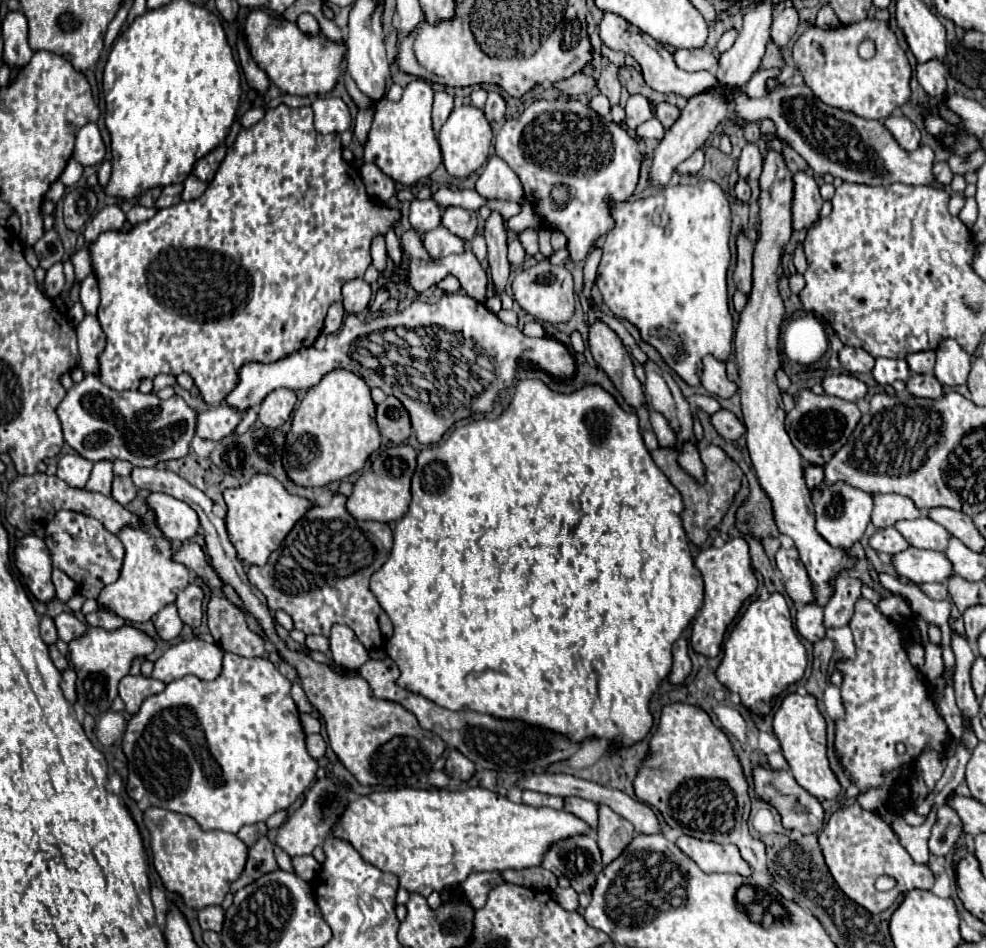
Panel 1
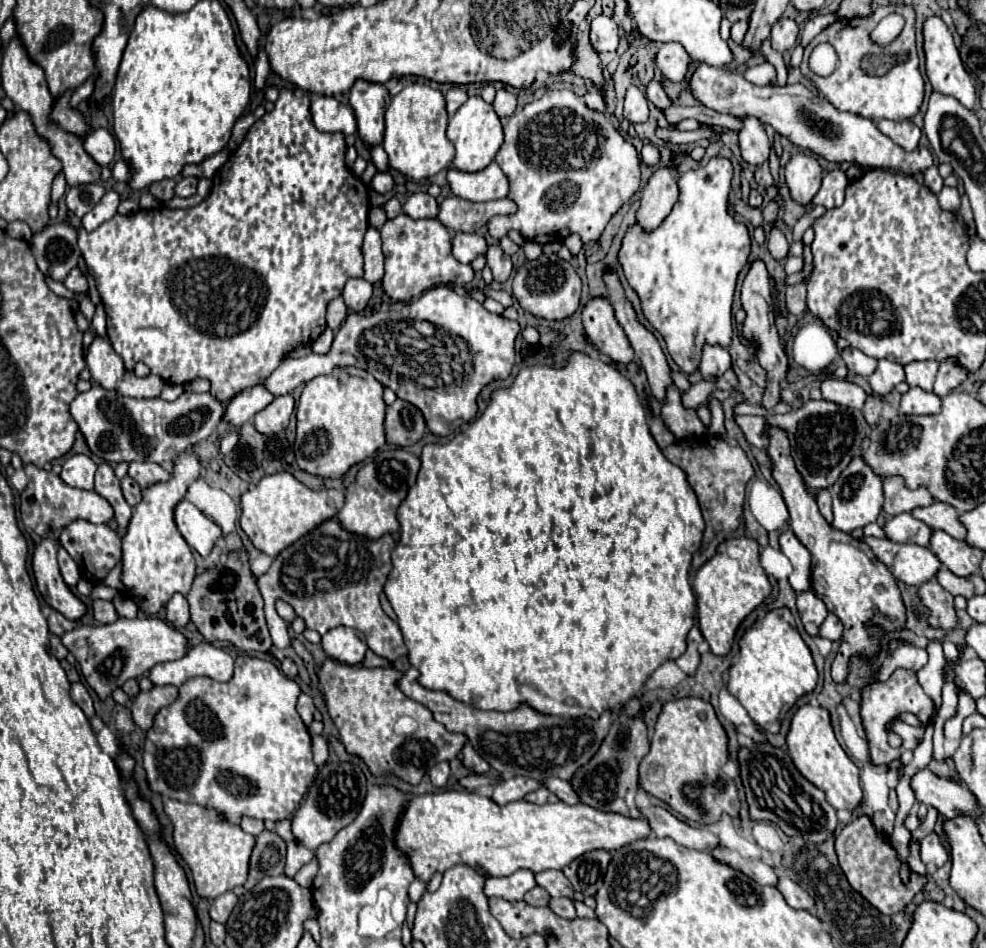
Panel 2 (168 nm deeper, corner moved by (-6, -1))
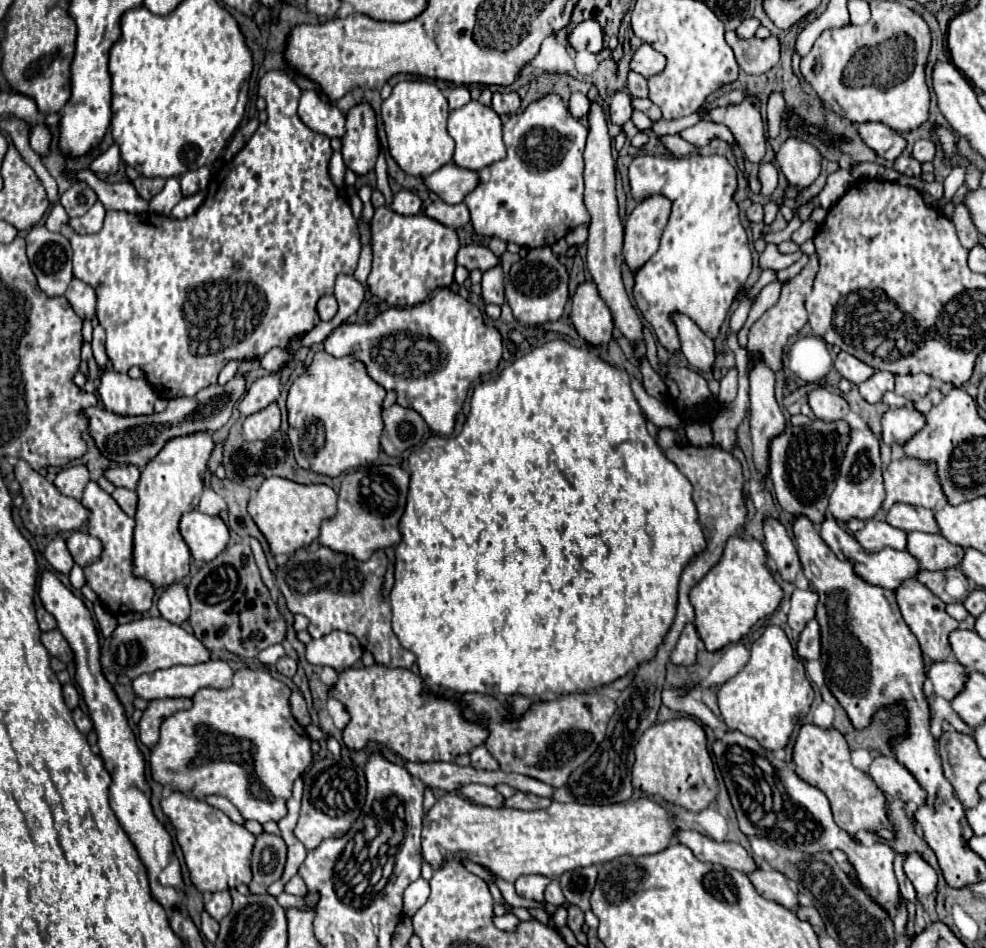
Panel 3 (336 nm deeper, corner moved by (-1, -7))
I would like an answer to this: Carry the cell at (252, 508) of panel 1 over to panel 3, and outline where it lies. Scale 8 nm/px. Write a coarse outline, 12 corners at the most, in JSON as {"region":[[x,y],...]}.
{"region":[[266,478],[248,512],[272,554],[306,548],[336,492]]}

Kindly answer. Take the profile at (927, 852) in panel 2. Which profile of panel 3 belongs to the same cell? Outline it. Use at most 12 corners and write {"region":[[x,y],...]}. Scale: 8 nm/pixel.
{"region":[[908,856],[904,874],[918,896],[936,890],[936,872],[922,856]]}

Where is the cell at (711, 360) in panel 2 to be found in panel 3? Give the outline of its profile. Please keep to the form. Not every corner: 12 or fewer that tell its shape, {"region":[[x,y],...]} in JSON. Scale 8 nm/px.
{"region":[[684,314],[670,316],[690,366],[710,372],[714,342]]}

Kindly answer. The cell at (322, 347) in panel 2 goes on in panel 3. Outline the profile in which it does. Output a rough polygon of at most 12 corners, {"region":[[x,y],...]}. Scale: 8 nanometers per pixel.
{"region":[[316,352],[292,382],[288,438],[326,476],[374,462],[386,390]]}

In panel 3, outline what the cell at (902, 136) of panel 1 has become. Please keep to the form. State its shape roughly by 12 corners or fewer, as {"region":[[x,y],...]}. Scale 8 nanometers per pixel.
{"region":[[880,122],[860,124],[858,134],[880,158],[896,160],[906,140]]}

